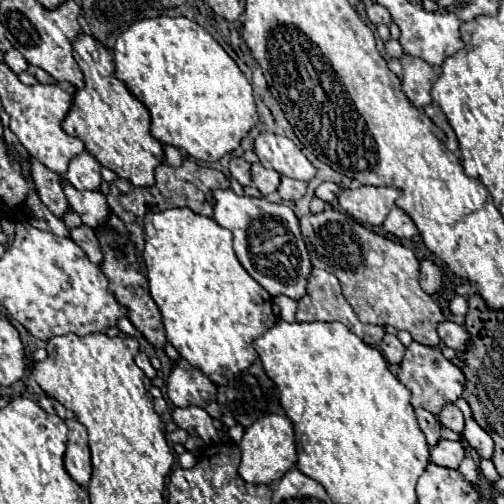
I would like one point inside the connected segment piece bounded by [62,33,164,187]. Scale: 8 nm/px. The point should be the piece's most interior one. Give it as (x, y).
(115, 127)

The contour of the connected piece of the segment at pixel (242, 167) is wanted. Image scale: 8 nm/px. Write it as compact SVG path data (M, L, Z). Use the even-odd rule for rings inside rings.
M232 157L230 159L230 173L232 173L232 177L242 187L252 185L252 179L250 179L250 163L246 163L242 157Z

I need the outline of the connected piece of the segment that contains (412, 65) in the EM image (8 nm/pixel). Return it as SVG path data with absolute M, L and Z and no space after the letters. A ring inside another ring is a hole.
M402 55L400 63L402 63L402 89L408 95L410 103L414 107L430 105L432 103L430 91L438 79L436 69L428 65L424 59L412 55Z

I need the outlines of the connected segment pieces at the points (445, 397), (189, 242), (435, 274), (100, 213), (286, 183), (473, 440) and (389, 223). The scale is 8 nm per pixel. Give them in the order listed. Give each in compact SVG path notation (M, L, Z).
M412 341L412 345L405 351L404 361L398 371L398 379L412 393L412 405L422 407L434 415L440 413L442 405L454 403L462 395L466 383L462 369L452 365L448 359L444 359L440 349L430 349L416 341Z
M168 209L160 213L146 213L144 217L144 263L150 283L150 295L160 307L162 323L166 327L168 343L186 359L196 365L214 385L226 385L234 375L248 369L258 353L252 345L260 333L266 333L276 323L272 299L240 265L232 247L232 233L220 227L214 219L192 213L190 209Z
M432 261L420 263L420 285L428 295L434 295L440 289L440 269Z
M62 181L62 187L70 207L82 217L82 223L96 229L108 221L110 207L100 191L78 191L68 181Z
M282 177L282 183L278 187L278 195L282 201L298 201L306 195L306 183L290 179L290 177Z
M474 417L466 419L466 429L464 429L464 439L470 443L470 447L474 447L478 451L480 457L490 459L492 451L494 451L494 443L490 439L490 435L474 421Z
M394 207L394 209L388 213L382 229L384 229L386 233L398 237L398 239L412 239L412 237L418 233L414 221L412 221L402 209L398 209L398 207Z

